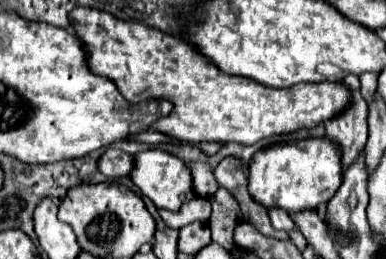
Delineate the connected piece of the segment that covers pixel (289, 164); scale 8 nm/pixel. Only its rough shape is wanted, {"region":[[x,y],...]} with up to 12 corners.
{"region":[[326,137],[272,145],[250,159],[264,207],[316,209],[342,185]]}

